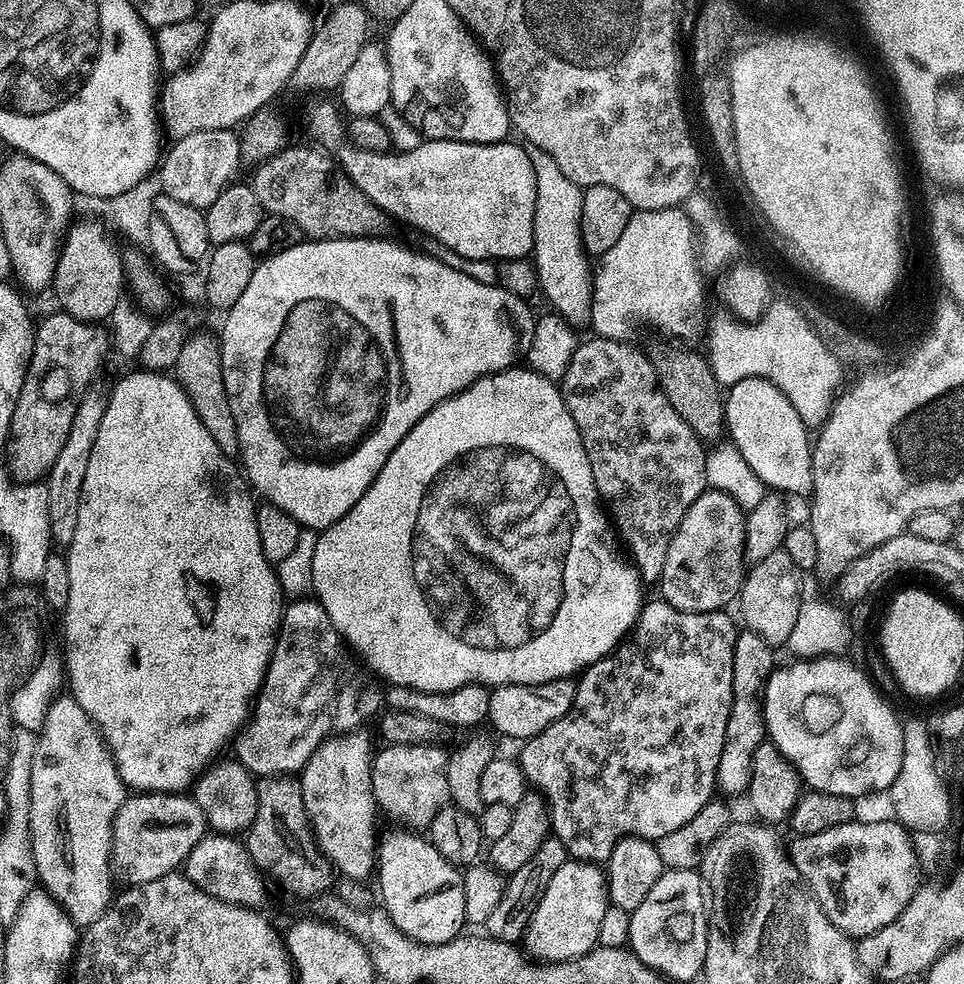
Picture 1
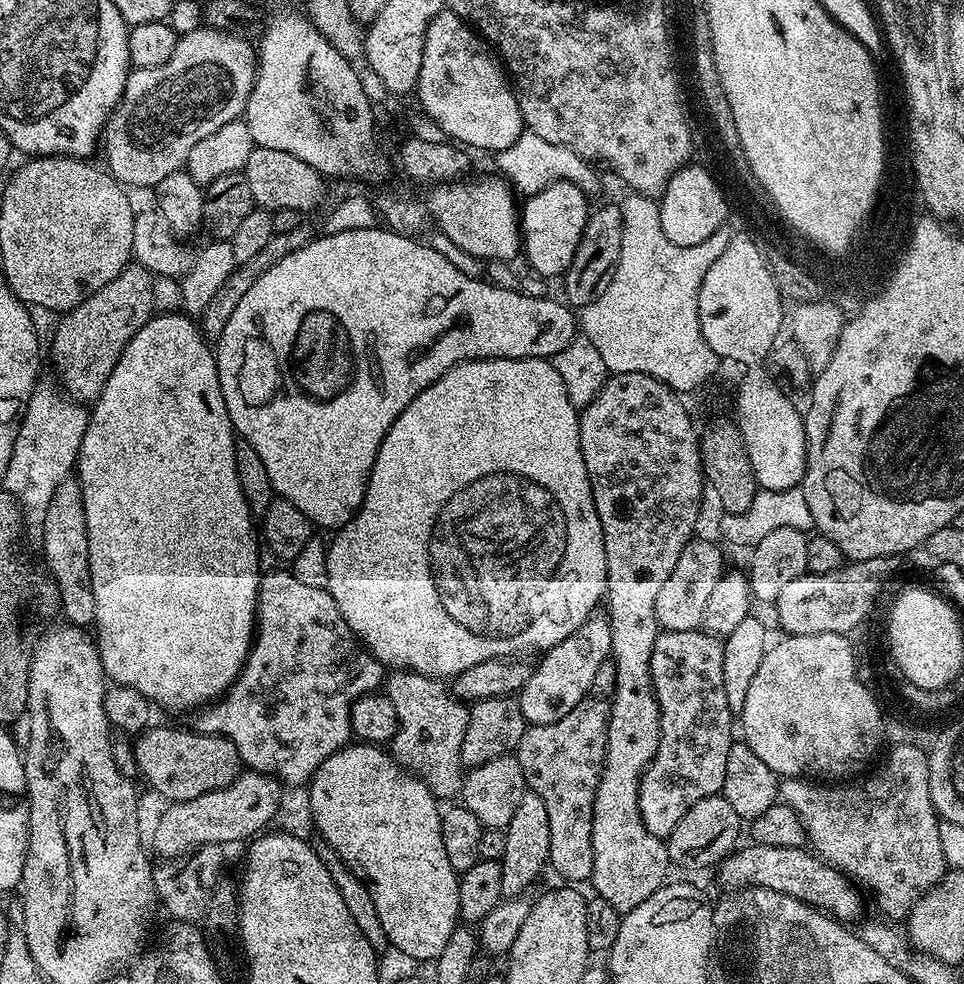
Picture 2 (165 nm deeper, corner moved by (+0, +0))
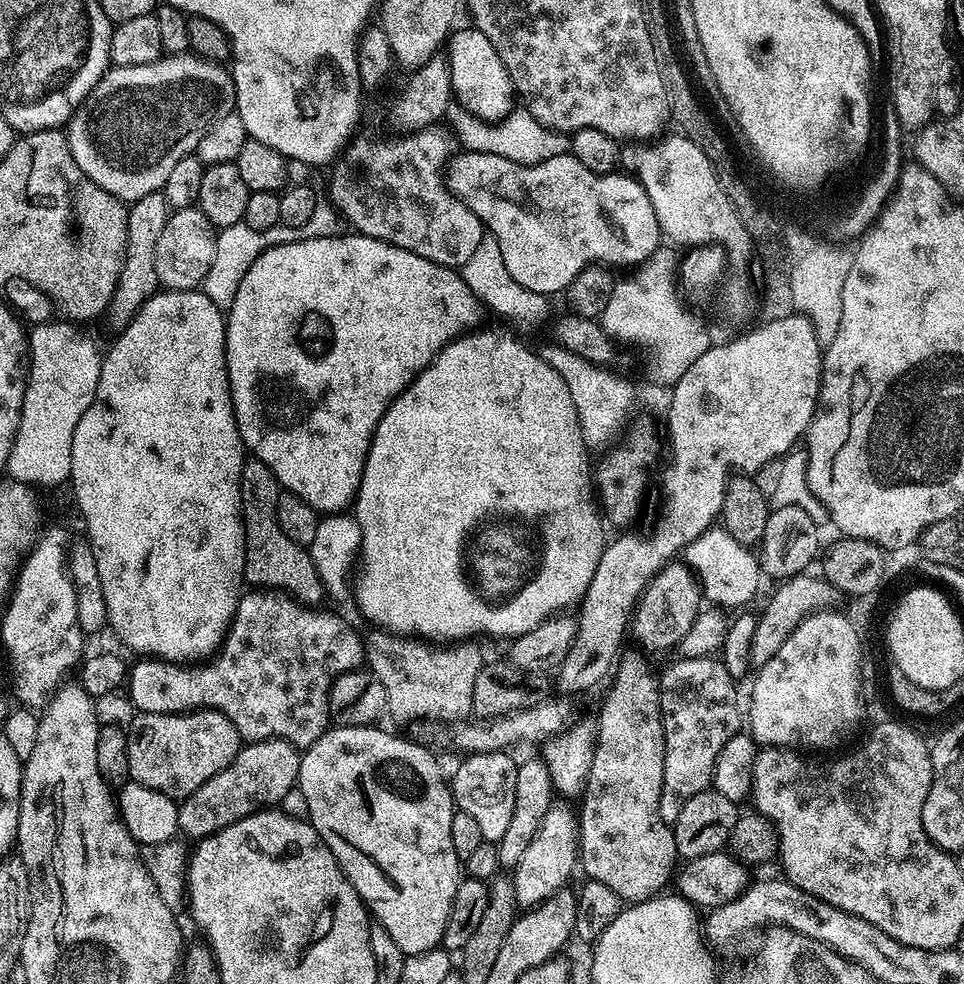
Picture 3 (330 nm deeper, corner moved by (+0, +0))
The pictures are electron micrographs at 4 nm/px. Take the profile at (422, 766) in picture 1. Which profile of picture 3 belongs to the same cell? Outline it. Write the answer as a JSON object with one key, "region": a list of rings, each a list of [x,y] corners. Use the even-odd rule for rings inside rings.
{"region":[[[372,630],[366,636],[366,668],[382,682],[388,703],[387,715],[398,723],[408,726],[417,720],[439,722],[464,722],[472,716],[474,702],[474,682],[484,669],[486,657],[476,642],[452,642],[447,646],[437,646],[420,638],[402,636],[387,630]]]}

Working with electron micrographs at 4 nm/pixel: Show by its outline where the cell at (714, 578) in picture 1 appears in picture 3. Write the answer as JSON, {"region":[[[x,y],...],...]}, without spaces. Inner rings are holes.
{"region":[[[682,562],[665,564],[664,569],[648,583],[648,588],[636,602],[636,610],[632,613],[630,625],[631,639],[636,639],[648,652],[675,649],[701,611],[702,593],[687,565]]]}

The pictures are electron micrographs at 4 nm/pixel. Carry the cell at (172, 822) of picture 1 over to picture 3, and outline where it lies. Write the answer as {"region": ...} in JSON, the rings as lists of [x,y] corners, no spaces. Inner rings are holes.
{"region":[[[254,740],[245,743],[234,758],[234,762],[230,762],[230,766],[226,766],[226,770],[214,774],[214,778],[210,778],[210,782],[202,782],[202,786],[198,786],[198,790],[194,790],[194,794],[190,794],[185,800],[179,801],[180,832],[185,837],[203,838],[238,822],[242,818],[246,818],[250,814],[272,810],[283,805],[280,803],[291,792],[293,795],[294,789],[297,787],[300,778],[301,755],[301,749],[294,747],[285,740]]]}

